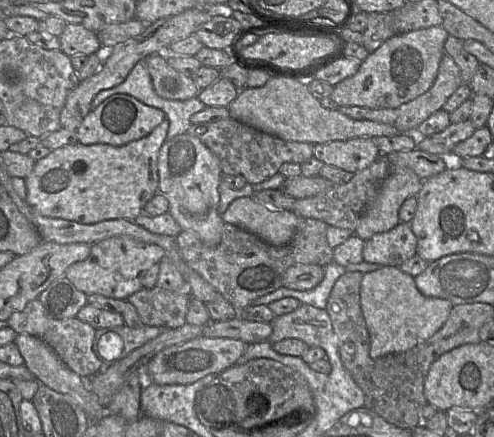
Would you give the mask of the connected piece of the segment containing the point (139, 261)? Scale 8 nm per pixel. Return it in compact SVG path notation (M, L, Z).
M113 236L92 244L89 256L70 265L65 277L85 293L127 300L129 296L143 289L142 279L146 272L165 257L165 251L158 245L147 244L130 236Z

